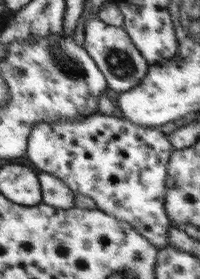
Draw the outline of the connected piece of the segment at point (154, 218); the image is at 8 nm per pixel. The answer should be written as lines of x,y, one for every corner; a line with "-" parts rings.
98,113
64,118
52,125
50,122
37,123
30,134
27,157
42,172
51,173
67,182
73,193
91,197
96,207
120,220
130,222
152,245
162,249
169,245
169,229
172,227
167,212
167,180
169,164
175,150
169,135
157,128
140,127
118,113

